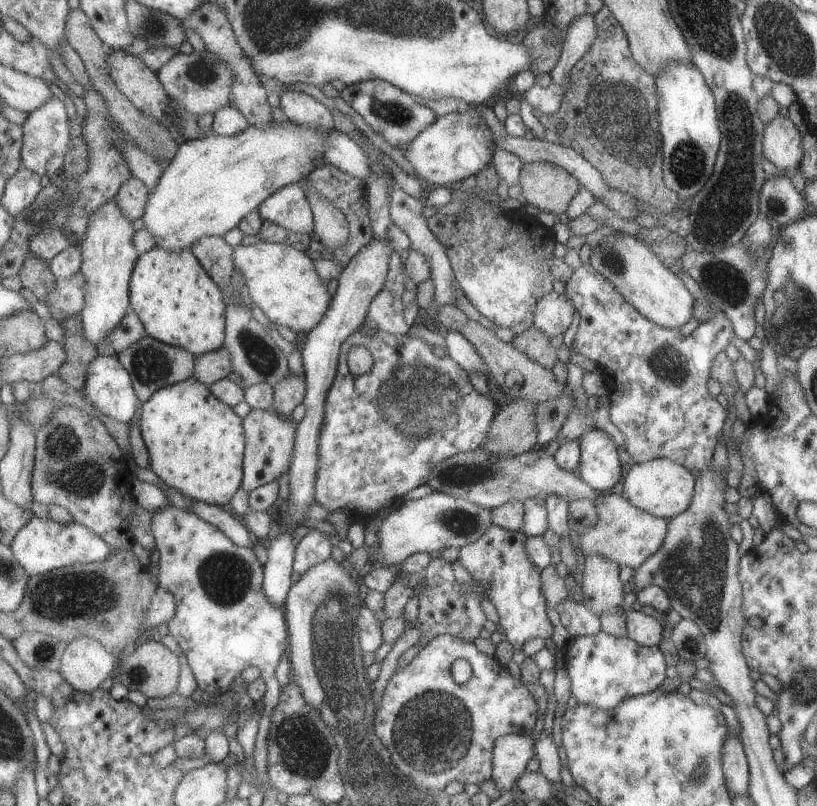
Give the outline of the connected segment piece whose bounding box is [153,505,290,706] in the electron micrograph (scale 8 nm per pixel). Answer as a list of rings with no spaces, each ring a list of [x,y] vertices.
[[[171,505],[166,506],[163,509],[157,509],[157,514],[155,514],[155,518],[153,518],[153,532],[155,532],[157,547],[161,554],[161,560],[159,563],[160,587],[165,588],[167,592],[173,594],[173,596],[175,596],[175,602],[177,602],[177,615],[168,623],[170,636],[176,640],[186,654],[194,676],[198,681],[199,689],[210,694],[223,694],[223,692],[229,691],[234,679],[240,676],[243,669],[256,667],[261,672],[262,680],[266,683],[267,695],[265,702],[269,702],[269,698],[271,698],[273,702],[275,702],[275,706],[278,706],[281,698],[282,687],[281,684],[279,684],[279,680],[277,680],[277,676],[275,676],[275,670],[277,670],[277,666],[279,666],[281,654],[290,651],[290,634],[288,631],[286,613],[283,614],[283,610],[281,610],[279,606],[271,604],[271,600],[267,598],[267,594],[265,594],[265,590],[263,590],[263,582],[265,581],[264,565],[261,564],[259,558],[257,558],[255,546],[243,548],[243,546],[239,546],[231,541],[231,538],[228,538],[227,534],[224,534],[217,526],[206,522],[203,518],[200,518],[192,511],[187,512],[187,510],[182,510],[181,508],[177,508],[177,506]]]

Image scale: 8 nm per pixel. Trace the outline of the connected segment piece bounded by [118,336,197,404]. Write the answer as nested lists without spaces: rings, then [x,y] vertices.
[[[151,336],[129,346],[126,352],[119,354],[118,358],[130,372],[142,404],[147,403],[159,390],[194,377],[197,361],[196,355],[189,350],[160,342]]]

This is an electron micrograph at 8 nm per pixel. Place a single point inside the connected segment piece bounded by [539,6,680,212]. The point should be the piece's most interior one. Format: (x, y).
(610, 112)

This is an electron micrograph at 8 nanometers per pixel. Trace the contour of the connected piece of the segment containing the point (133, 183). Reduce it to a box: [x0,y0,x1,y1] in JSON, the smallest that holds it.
[115,177,150,221]

